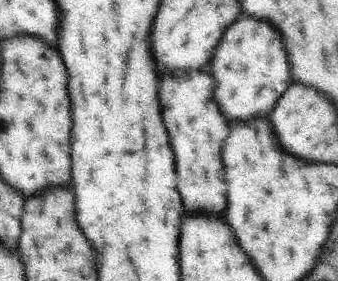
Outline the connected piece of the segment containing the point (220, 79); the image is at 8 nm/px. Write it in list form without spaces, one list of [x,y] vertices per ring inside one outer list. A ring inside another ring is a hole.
[[[252,16],[230,26],[230,30],[222,36],[210,64],[212,76],[218,82],[214,100],[218,100],[218,106],[228,120],[248,120],[270,114],[280,96],[292,84],[292,66],[288,62],[282,34],[270,22],[256,20]]]

